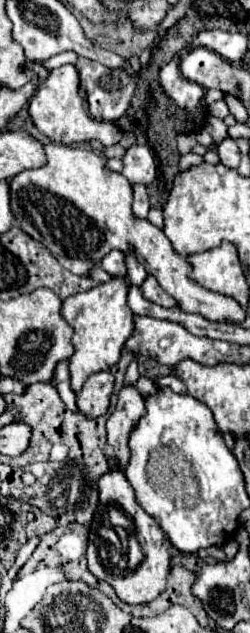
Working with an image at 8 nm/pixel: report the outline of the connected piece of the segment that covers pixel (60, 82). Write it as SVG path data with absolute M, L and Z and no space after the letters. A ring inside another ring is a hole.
M65 64L61 68L51 70L51 76L39 86L35 96L29 104L29 114L33 124L51 140L61 144L77 144L77 142L89 142L89 140L101 140L105 146L117 144L121 140L121 130L113 122L101 122L91 118L91 114L85 110L83 100L79 96L79 74L73 64Z

